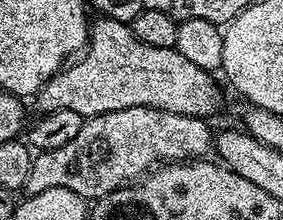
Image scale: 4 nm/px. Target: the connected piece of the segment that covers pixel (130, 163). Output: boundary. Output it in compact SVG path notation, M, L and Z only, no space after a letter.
M143 106L90 116L71 142L34 155L24 195L62 188L84 196L86 201L96 201L140 180L154 166L208 157L215 144L215 132L205 124L208 123L199 116L171 114Z

